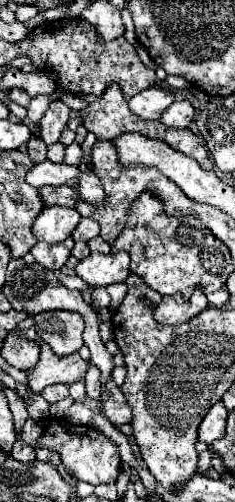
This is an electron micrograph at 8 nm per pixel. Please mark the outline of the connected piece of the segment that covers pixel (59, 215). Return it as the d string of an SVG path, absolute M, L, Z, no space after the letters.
M46 206L38 218L34 220L34 228L32 232L36 234L38 240L56 244L66 240L74 228L80 222L80 214L76 212L76 208L64 208L64 206Z

